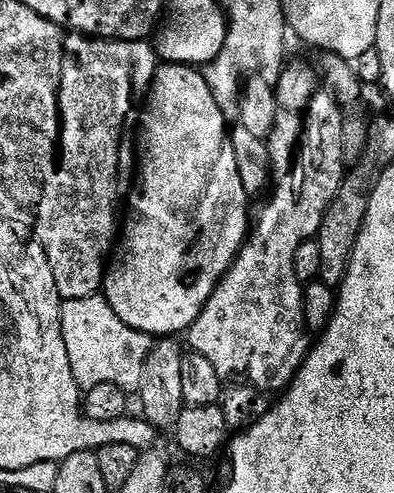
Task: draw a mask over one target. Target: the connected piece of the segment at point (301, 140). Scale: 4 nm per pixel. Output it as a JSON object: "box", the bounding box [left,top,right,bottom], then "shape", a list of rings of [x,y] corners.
{"box":[186,60,346,394],"shape":[[[300,60],[293,64],[291,61],[280,73],[279,80],[275,81],[278,118],[274,118],[274,130],[266,141],[272,163],[270,195],[263,201],[265,204],[261,206],[260,213],[257,216],[255,213],[248,238],[240,247],[236,260],[228,267],[214,294],[210,294],[202,314],[198,314],[186,333],[187,347],[208,359],[221,378],[240,376],[236,378],[265,394],[280,394],[290,387],[308,356],[310,333],[304,324],[304,288],[294,274],[294,253],[302,242],[313,239],[319,233],[328,207],[334,202],[346,175],[342,154],[345,113],[336,97],[328,91],[321,73],[313,65],[312,68]]]}

